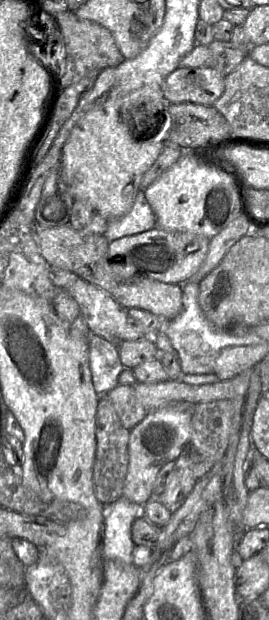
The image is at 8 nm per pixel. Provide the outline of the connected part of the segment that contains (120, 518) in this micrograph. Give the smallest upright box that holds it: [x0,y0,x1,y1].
[102,496,142,564]

